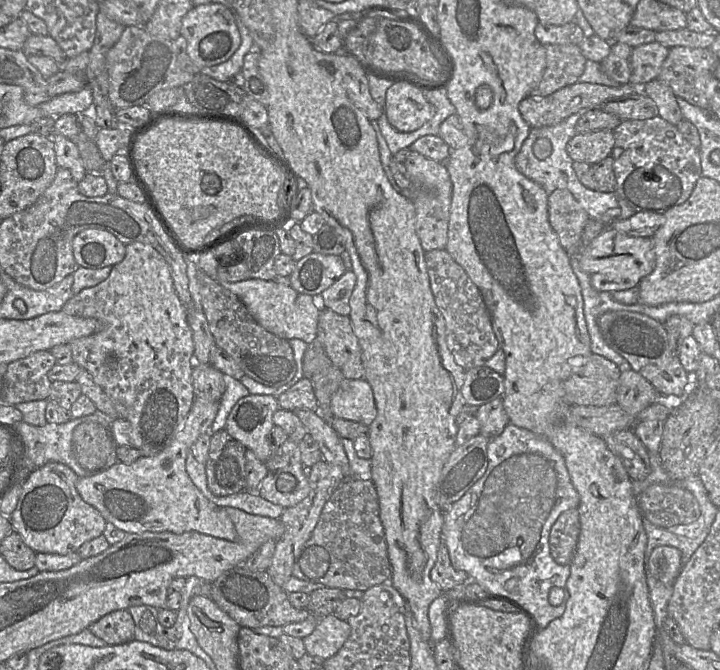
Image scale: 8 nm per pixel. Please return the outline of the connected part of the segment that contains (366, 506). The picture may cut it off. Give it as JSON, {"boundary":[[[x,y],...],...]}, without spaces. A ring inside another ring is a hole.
{"boundary":[[[345,479],[334,491],[323,507],[310,539],[303,545],[295,560],[292,576],[309,583],[321,584],[326,588],[363,592],[375,585],[390,582],[392,567],[379,516],[378,496],[371,480]]]}

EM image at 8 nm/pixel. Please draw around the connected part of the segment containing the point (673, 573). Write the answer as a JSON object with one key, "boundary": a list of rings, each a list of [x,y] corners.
{"boundary":[[[657,546],[649,557],[649,571],[659,582],[673,585],[682,569],[681,552],[671,546]]]}

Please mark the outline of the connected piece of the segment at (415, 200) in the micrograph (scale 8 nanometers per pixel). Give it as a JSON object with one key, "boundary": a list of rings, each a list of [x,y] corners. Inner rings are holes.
{"boundary":[[[409,151],[404,162],[409,188],[401,194],[411,200],[416,211],[416,233],[425,252],[446,248],[448,224],[452,200],[452,182],[444,163],[438,163],[423,155]]]}

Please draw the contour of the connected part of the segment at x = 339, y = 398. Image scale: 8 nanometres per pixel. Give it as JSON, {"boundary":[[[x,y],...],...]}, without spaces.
{"boundary":[[[345,379],[332,396],[331,410],[334,417],[369,427],[377,416],[370,384],[365,379]]]}

